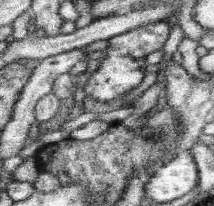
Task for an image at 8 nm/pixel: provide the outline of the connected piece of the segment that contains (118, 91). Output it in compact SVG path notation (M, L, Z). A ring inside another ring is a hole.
M162 20L131 29L128 33L108 40L108 45L104 49L106 56L100 61L98 68L91 71L84 92L96 101L114 101L118 97L122 98L124 93L136 89L146 77L146 57L154 51L162 51L164 43L168 41L168 35L170 35L170 25L168 21Z

